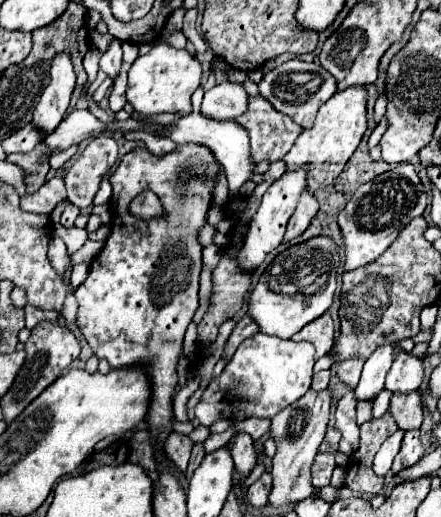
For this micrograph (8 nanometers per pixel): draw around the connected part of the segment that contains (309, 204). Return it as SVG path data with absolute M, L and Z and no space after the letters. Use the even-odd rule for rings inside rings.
M304 190L302 196L300 196L300 202L298 202L298 208L296 208L296 212L292 214L292 218L288 222L288 230L286 230L284 240L288 242L288 240L300 236L310 226L310 222L316 216L318 208L320 208L318 200L308 190Z

